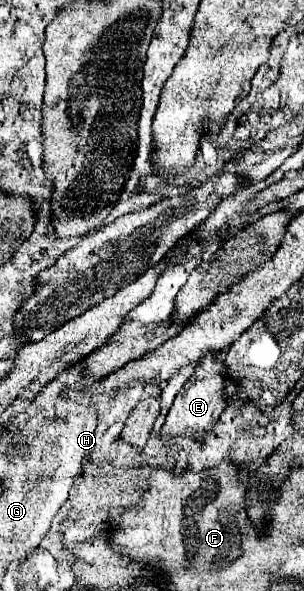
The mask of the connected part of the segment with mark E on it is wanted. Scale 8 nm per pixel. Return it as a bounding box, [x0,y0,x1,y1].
[159,353,227,443]

